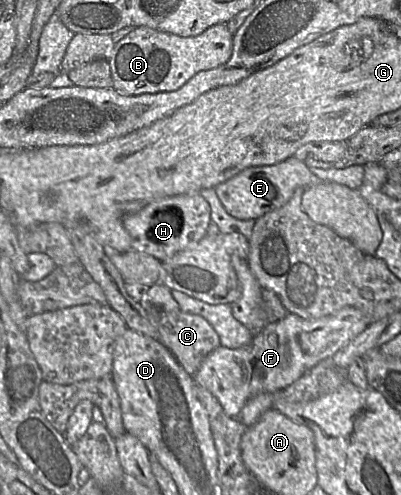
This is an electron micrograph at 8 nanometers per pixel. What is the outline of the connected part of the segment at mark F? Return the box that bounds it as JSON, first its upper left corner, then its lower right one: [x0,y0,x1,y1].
[193,307,371,417]

